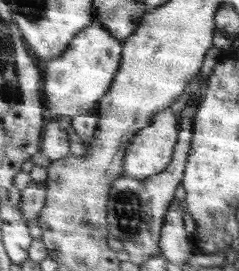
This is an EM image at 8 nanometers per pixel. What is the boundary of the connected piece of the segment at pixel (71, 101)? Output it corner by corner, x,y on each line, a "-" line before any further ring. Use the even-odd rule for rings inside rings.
96,17
73,39
63,55
44,63
45,105
52,119
58,116
75,118
95,112
104,96
112,89
123,62
123,42

